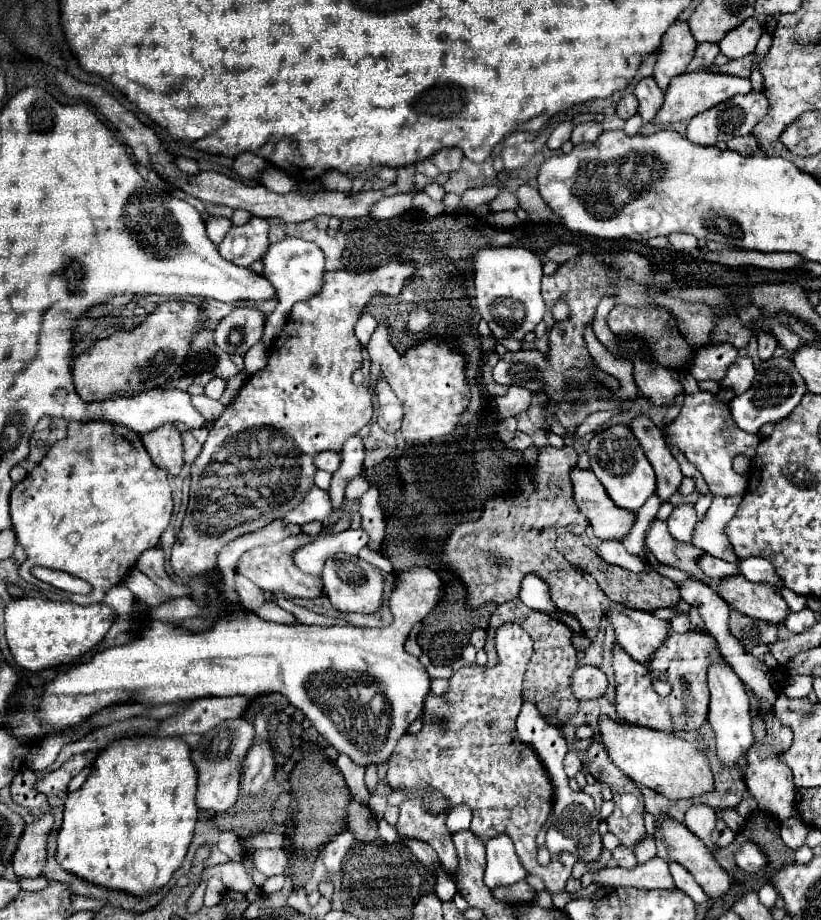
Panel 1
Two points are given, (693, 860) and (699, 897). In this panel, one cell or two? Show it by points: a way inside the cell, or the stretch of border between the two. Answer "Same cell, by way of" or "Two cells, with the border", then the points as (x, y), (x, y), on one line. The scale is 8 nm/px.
Two cells, with the border (670, 861), (676, 861), (689, 870), (689, 873), (693, 875), (701, 889), (708, 895), (709, 901)

